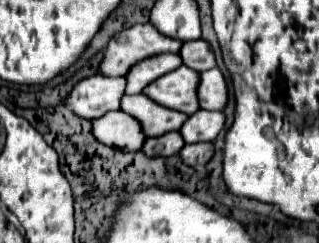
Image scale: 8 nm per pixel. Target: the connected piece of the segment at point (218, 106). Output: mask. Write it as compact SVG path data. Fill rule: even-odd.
M218 68L200 74L198 100L204 110L224 110L228 104L228 84Z

